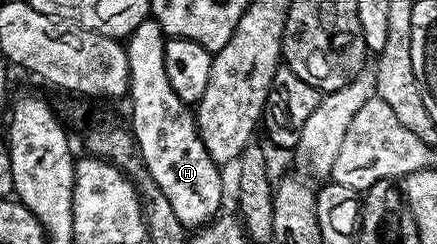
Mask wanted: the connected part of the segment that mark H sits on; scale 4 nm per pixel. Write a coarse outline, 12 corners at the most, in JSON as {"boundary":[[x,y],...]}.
{"boundary":[[147,17],[125,39],[131,137],[184,228],[224,209],[220,163]]}

